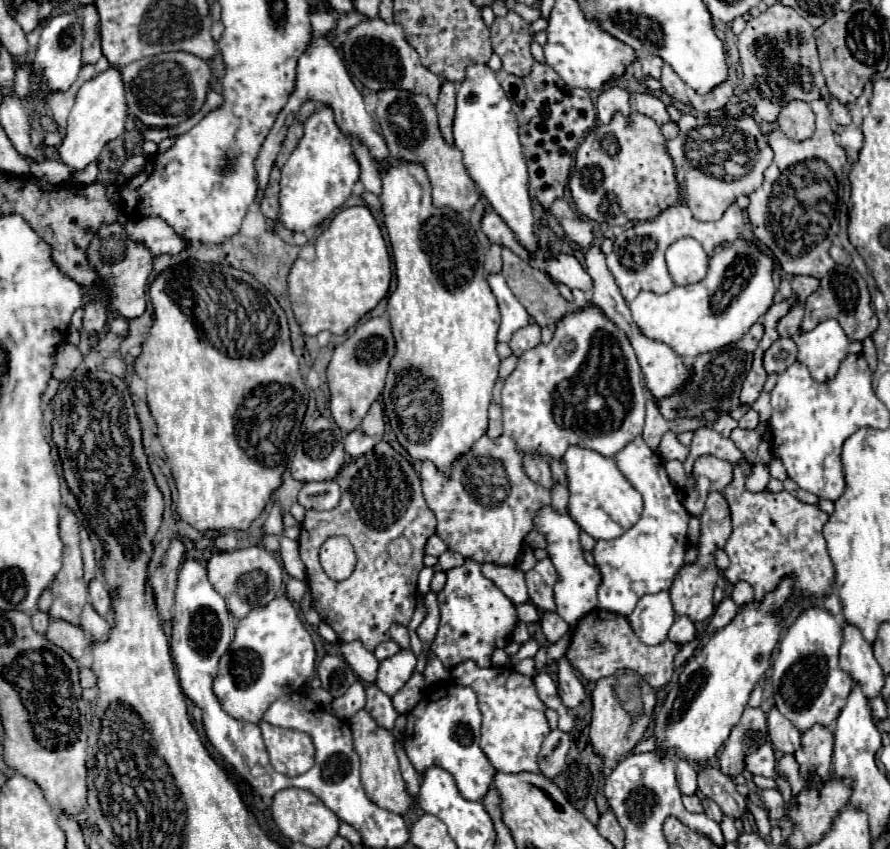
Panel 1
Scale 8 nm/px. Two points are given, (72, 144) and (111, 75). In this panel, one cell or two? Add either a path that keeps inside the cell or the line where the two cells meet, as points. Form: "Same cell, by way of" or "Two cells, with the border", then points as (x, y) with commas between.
Same cell, by way of (95, 110)

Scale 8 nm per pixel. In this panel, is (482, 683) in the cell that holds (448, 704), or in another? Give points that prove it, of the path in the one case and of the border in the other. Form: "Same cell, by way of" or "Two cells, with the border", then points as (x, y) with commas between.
Two cells, with the border (451, 680), (459, 683), (459, 685), (472, 687), (477, 694), (479, 709), (482, 715), (482, 727), (480, 730), (481, 751), (487, 756), (494, 770)

